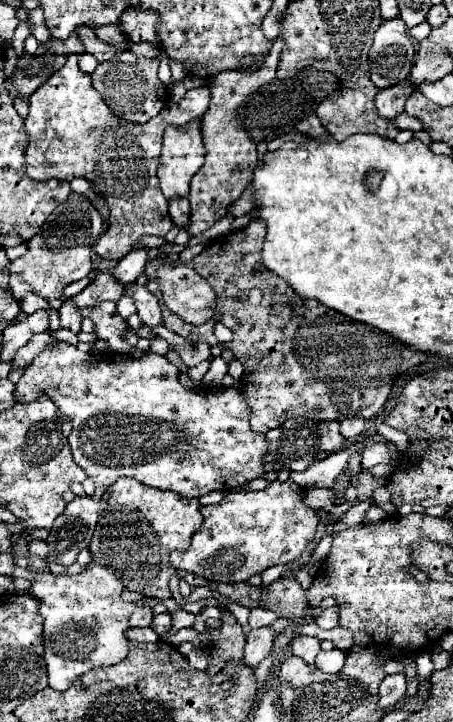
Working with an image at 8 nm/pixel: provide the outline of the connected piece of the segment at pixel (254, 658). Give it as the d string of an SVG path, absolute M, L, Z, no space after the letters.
M258 628L250 630L246 638L246 648L244 648L244 658L242 664L248 668L256 668L272 650L272 642L276 638L276 632L272 628Z

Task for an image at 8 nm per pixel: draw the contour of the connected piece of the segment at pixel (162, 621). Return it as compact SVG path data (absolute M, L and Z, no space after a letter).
M164 612L164 614L154 616L150 628L152 628L156 634L164 634L164 632L168 632L168 630L172 628L172 616L170 616L170 612Z

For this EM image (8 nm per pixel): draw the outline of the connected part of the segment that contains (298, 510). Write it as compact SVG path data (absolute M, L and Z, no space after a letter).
M272 482L266 490L230 490L224 494L220 504L203 506L201 514L204 518L202 528L192 536L192 544L186 552L174 550L170 554L170 564L176 570L192 572L196 576L202 576L212 582L246 582L250 576L264 572L270 566L276 564L290 564L300 558L300 554L306 550L308 540L314 538L316 532L316 512L304 504L304 490L288 482Z

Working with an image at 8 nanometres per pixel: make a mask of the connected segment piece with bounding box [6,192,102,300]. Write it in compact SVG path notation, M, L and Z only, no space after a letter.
M70 192L68 200L52 212L40 232L28 242L28 252L6 266L12 296L20 300L26 292L36 292L46 300L60 298L64 286L86 278L92 272L92 248L100 234L102 216L98 210L86 196Z

